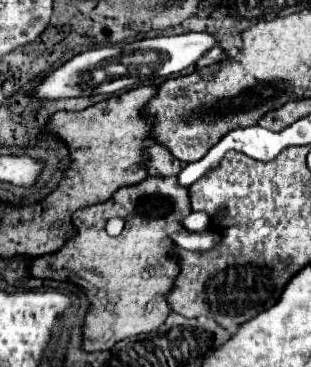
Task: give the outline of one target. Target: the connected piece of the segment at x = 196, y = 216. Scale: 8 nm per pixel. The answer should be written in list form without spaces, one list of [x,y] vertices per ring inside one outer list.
[[[192,212],[184,218],[182,225],[191,232],[202,232],[209,228],[210,218],[205,212]]]

